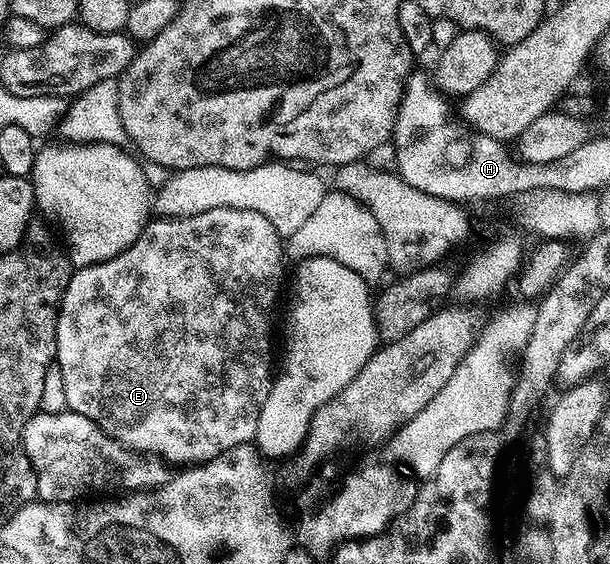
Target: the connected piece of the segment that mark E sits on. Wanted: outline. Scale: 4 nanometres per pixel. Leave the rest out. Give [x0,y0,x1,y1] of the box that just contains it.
[55,208,284,465]

